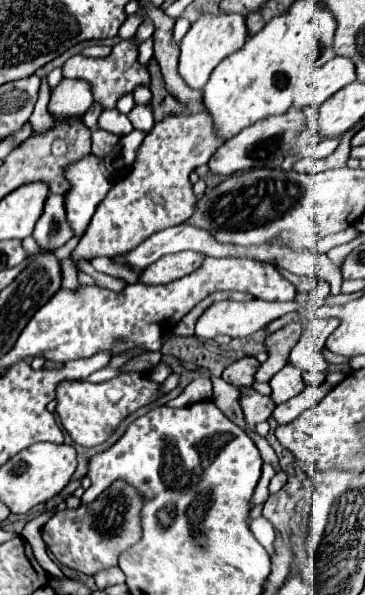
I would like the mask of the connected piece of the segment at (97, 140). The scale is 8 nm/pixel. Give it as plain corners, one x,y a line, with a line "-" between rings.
97,129
92,133
91,151
99,158
110,153
121,137
105,130

